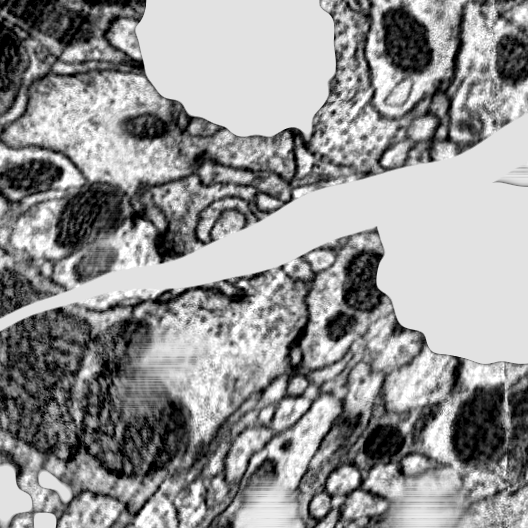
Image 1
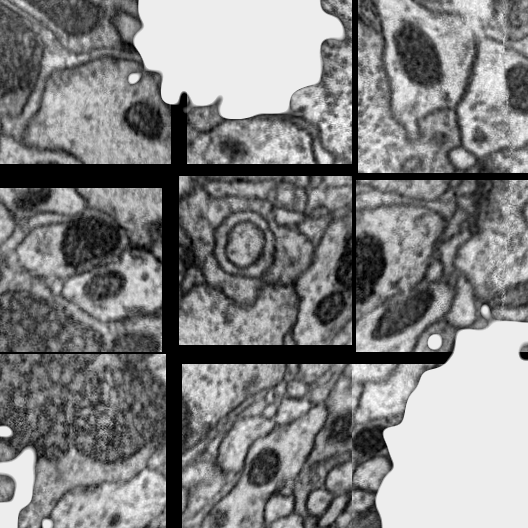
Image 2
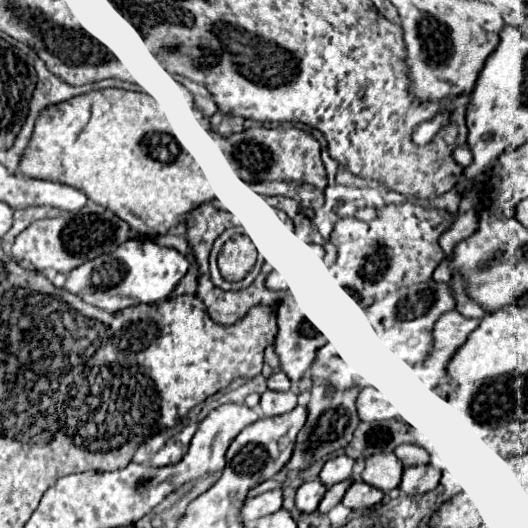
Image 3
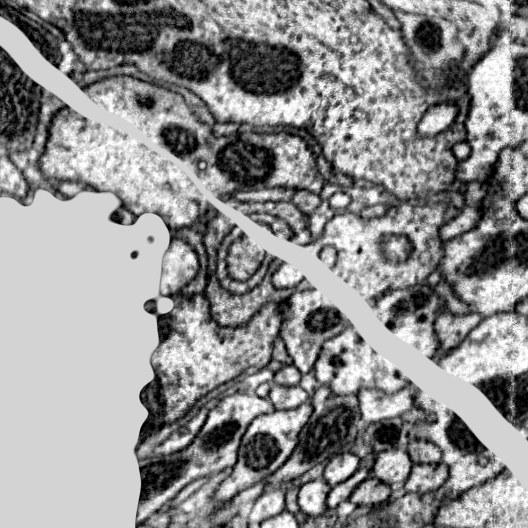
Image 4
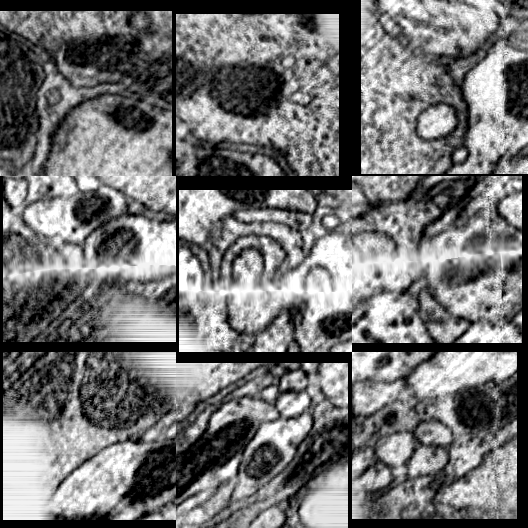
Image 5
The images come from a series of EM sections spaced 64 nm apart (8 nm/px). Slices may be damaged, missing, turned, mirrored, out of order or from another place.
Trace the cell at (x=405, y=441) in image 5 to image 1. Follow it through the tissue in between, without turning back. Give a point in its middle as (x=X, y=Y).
(x=385, y=481)

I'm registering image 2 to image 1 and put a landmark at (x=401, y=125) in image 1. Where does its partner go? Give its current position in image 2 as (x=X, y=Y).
(x=415, y=136)

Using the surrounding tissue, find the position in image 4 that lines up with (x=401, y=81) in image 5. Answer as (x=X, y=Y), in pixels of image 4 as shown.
(x=407, y=73)

